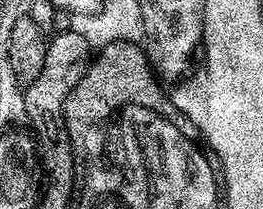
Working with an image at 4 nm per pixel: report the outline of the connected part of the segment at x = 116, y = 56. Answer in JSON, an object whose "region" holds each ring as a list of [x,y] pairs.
{"region":[[[111,43],[98,48],[100,61],[87,79],[84,79],[82,87],[76,91],[70,107],[83,107],[83,111],[87,111],[87,119],[91,119],[95,111],[103,111],[103,115],[108,115],[114,106],[138,104],[154,108],[162,115],[179,119],[181,111],[179,112],[178,105],[174,103],[176,100],[158,90],[152,60],[148,52],[143,52],[142,49],[138,43]]]}

